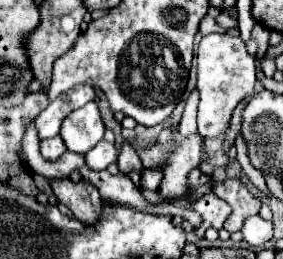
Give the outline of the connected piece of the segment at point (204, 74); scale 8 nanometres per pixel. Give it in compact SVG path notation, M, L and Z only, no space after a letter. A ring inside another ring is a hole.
M240 36L230 38L202 38L198 46L198 134L204 138L218 138L230 124L234 108L240 100L254 92L256 70L254 56L248 54Z

